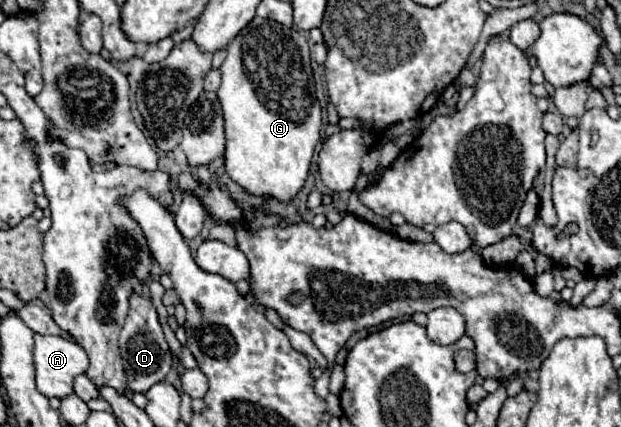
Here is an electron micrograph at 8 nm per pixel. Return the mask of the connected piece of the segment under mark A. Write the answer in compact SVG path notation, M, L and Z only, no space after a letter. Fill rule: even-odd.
M34 333L34 367L36 367L36 389L46 397L64 399L72 393L72 383L78 373L84 373L88 365L86 351L76 343L56 335Z

